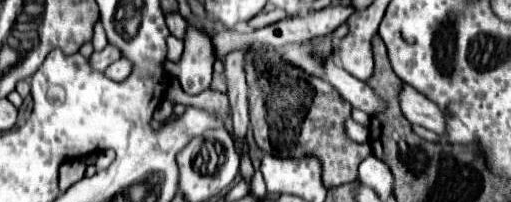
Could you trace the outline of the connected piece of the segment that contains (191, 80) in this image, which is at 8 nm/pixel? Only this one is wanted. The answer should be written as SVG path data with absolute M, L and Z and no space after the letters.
M189 26L185 36L185 52L179 62L164 61L165 70L179 80L187 94L201 94L209 90L213 74L213 46L211 36Z

